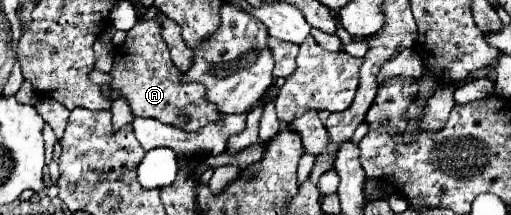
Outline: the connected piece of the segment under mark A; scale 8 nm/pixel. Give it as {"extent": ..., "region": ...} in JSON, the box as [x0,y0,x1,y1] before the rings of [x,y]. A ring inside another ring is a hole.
{"extent":[110,20,222,132],"region":[[[156,20],[136,22],[136,26],[128,30],[126,42],[116,50],[126,50],[126,52],[118,54],[114,60],[110,72],[114,76],[112,88],[120,90],[120,94],[128,98],[128,104],[136,116],[156,118],[184,132],[196,132],[202,126],[220,120],[222,112],[216,110],[216,106],[212,106],[212,102],[206,100],[204,86],[182,82],[182,72],[176,70],[174,62],[170,60],[168,46],[162,40],[160,22]],[[180,114],[184,114],[186,118],[180,118]]]}

